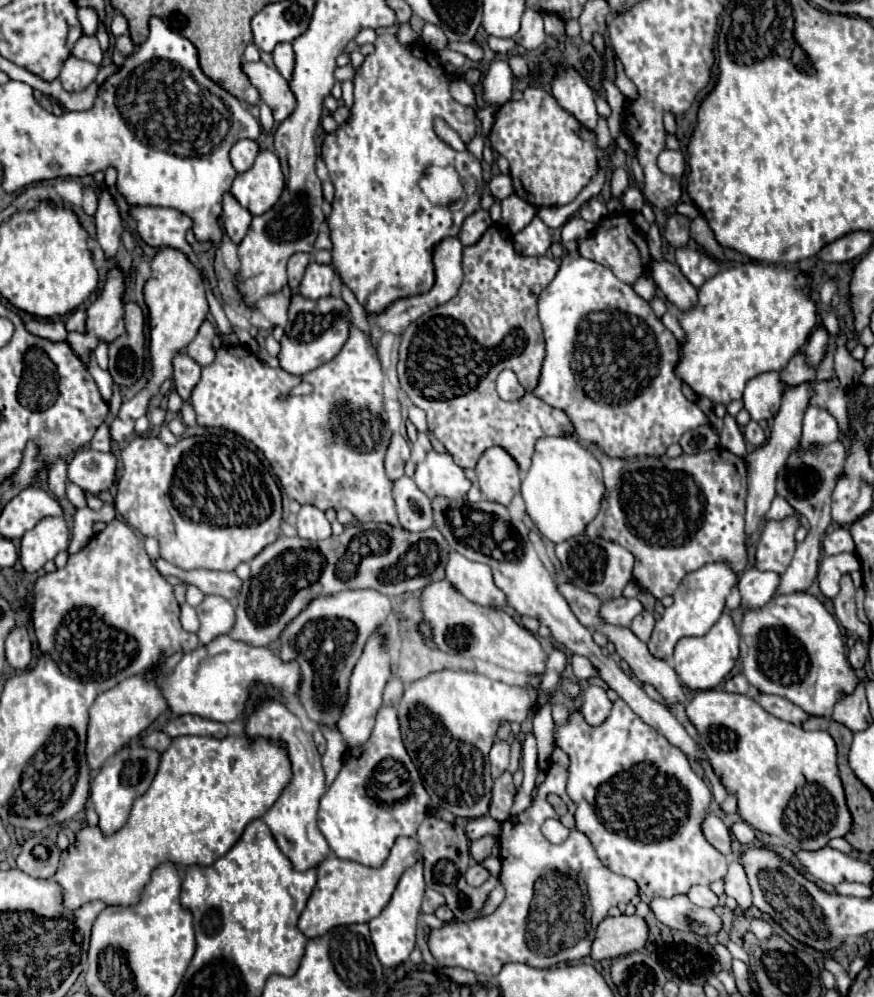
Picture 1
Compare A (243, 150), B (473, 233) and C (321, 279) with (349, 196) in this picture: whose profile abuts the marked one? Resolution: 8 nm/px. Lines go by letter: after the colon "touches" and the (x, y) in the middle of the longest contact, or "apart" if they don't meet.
A: apart
B: touches (465, 219)
C: touches (334, 269)

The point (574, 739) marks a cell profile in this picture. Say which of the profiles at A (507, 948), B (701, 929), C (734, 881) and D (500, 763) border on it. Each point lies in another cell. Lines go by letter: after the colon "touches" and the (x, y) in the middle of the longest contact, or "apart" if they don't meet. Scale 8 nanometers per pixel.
A: touches (584, 833)
B: touches (666, 897)
C: touches (726, 868)
D: apart

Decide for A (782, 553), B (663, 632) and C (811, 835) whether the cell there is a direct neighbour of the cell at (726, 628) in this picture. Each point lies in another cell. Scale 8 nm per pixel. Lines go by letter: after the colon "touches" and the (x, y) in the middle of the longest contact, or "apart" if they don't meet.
A: apart
B: touches (695, 635)
C: touches (706, 689)

